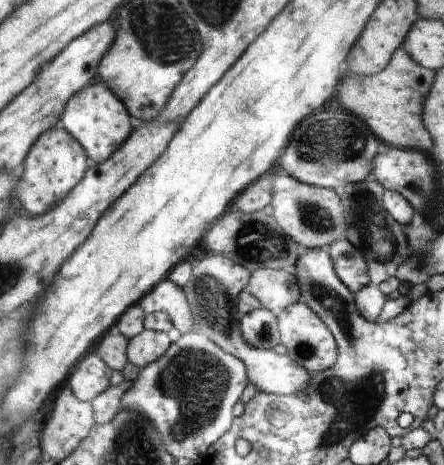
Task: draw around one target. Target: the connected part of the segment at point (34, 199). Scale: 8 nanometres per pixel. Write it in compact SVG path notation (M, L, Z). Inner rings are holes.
M66 128L50 130L38 138L26 162L26 172L17 184L18 194L24 206L34 214L42 216L62 204L85 179L89 171L90 157L84 145Z

